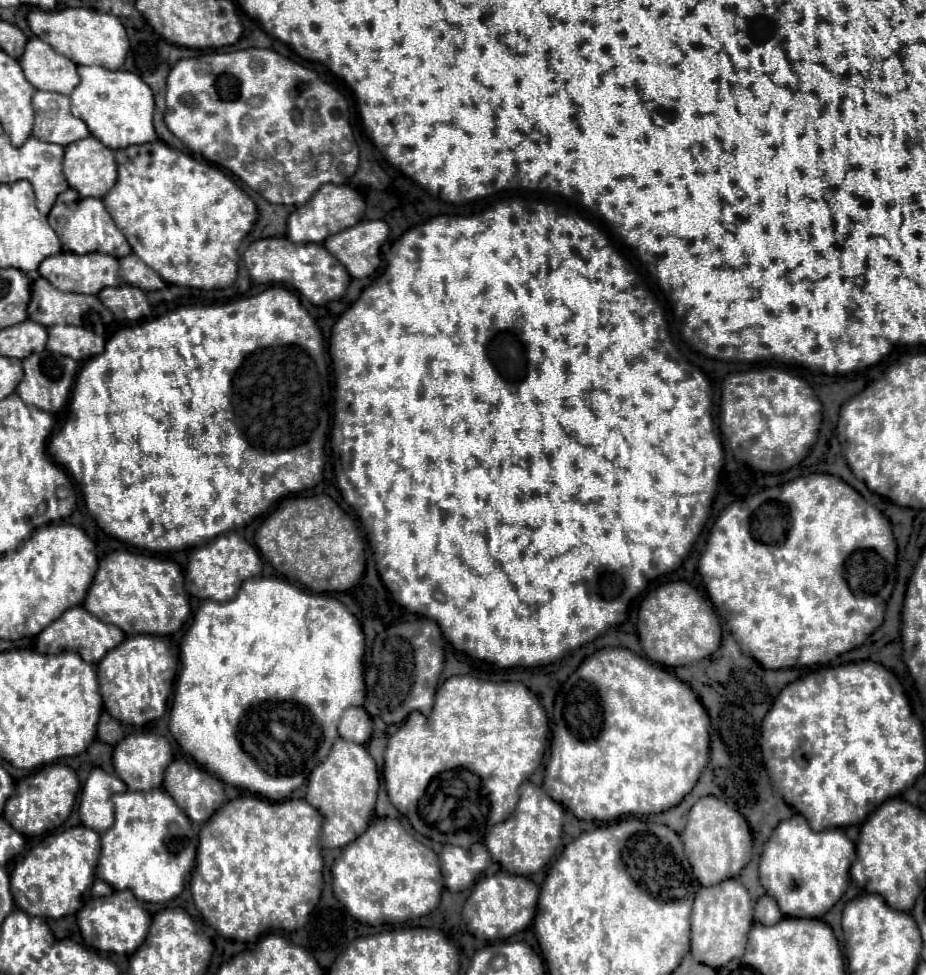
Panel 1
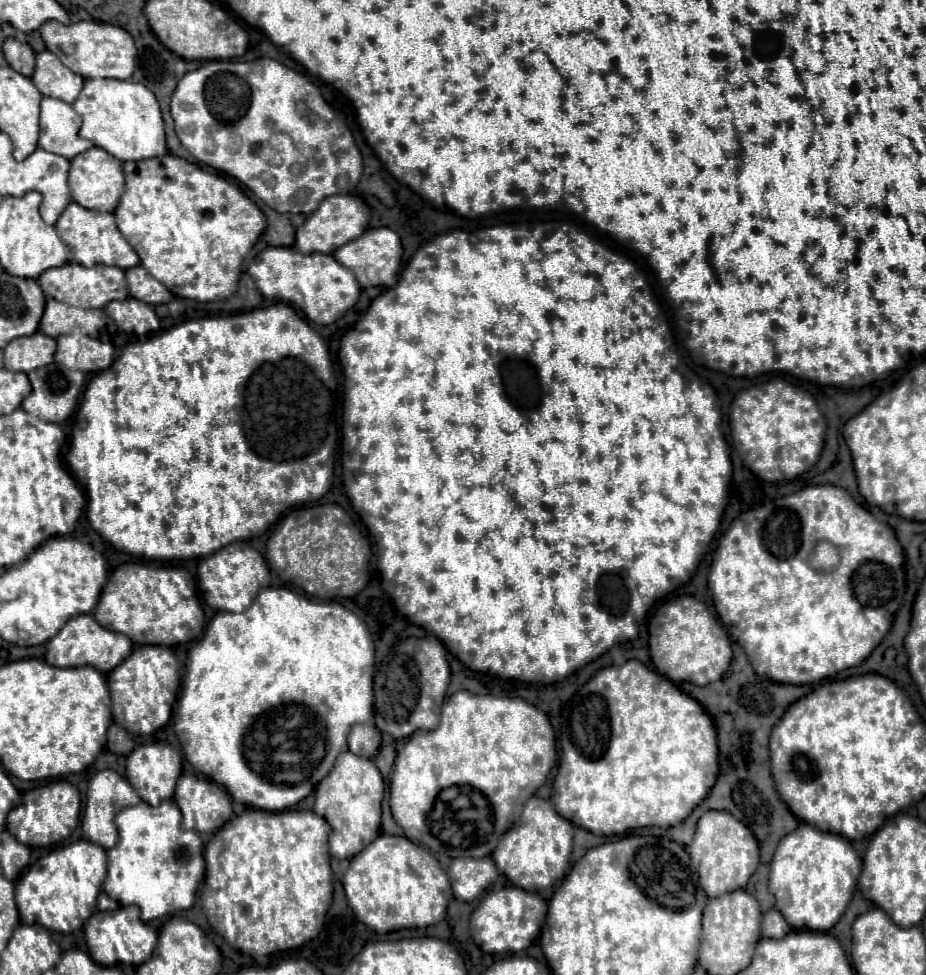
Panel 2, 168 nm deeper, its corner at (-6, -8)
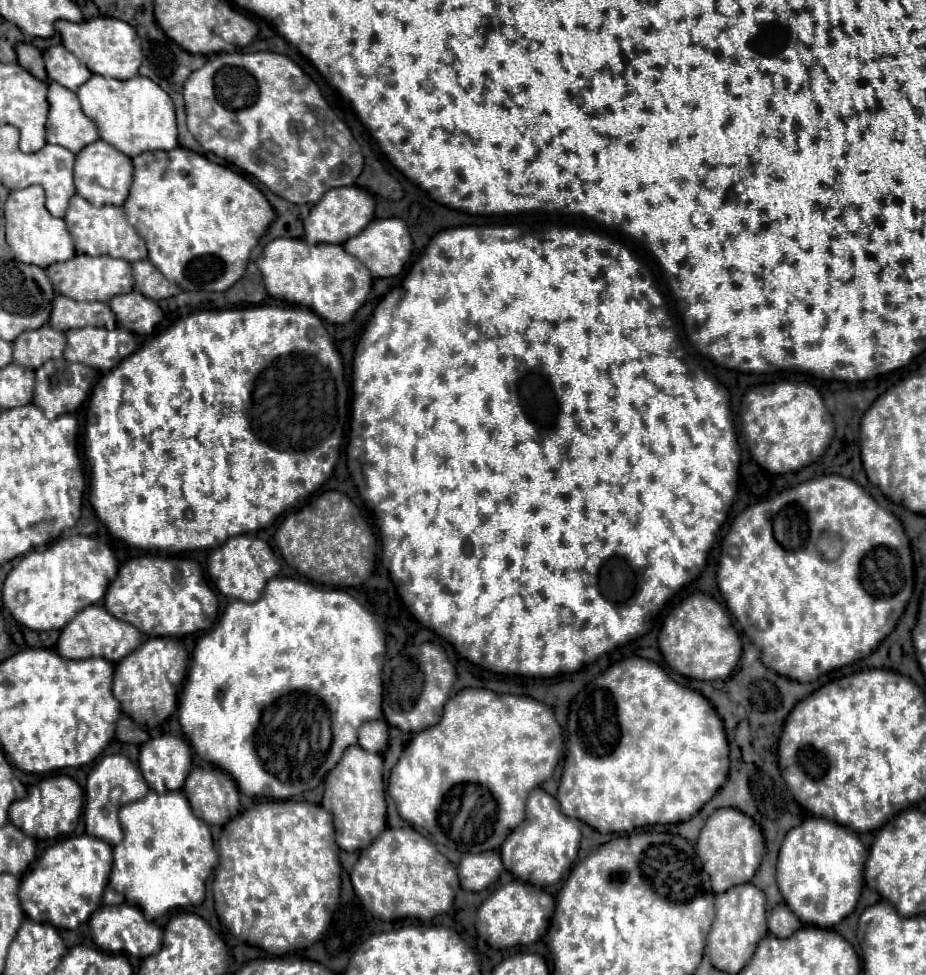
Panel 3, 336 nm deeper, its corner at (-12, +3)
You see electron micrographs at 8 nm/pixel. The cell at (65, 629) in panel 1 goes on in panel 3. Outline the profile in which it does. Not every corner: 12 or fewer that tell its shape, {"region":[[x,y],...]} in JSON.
{"region":[[104,606],[78,612],[60,632],[64,658],[120,662],[144,640]]}

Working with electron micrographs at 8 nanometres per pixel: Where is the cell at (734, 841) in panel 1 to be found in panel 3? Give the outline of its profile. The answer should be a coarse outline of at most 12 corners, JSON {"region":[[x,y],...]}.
{"region":[[736,808],[704,824],[696,854],[712,890],[750,882],[760,826]]}

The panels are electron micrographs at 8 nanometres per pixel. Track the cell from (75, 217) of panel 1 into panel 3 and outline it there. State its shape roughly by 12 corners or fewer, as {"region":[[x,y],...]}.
{"region":[[74,194],[64,220],[78,254],[148,256],[120,206]]}

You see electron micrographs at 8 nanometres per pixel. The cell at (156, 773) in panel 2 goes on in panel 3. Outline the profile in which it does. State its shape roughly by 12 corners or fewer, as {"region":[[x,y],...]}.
{"region":[[164,734],[140,746],[154,792],[180,790],[192,768],[188,740]]}

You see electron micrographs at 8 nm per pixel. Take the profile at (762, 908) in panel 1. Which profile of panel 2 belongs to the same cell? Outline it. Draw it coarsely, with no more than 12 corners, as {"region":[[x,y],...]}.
{"region":[[778,909],[762,919],[762,937],[782,939],[792,931]]}

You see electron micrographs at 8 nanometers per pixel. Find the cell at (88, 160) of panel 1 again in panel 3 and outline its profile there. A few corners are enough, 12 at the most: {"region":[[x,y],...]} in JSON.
{"region":[[96,140],[76,154],[76,192],[122,206],[132,160]]}

